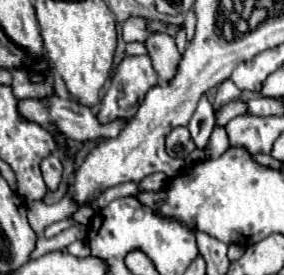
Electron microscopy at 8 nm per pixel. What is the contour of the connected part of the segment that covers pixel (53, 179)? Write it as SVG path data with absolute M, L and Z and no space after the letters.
M49 154L47 158L41 160L43 180L45 180L45 184L47 184L49 190L57 190L57 186L59 186L59 182L61 182L61 170L63 170L63 166L61 166L61 162L59 162L57 156Z

